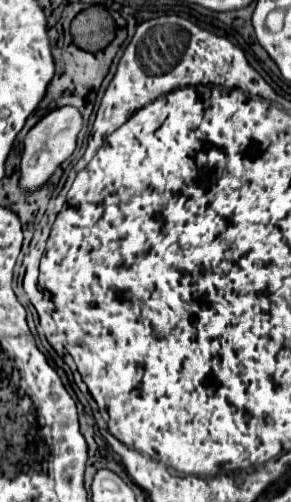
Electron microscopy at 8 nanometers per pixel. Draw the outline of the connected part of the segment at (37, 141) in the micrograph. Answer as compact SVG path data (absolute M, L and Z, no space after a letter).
M74 106L56 108L30 128L30 132L24 138L24 152L22 152L22 164L20 164L20 172L22 172L20 184L24 190L36 190L44 182L48 182L52 172L74 152L76 136L80 128L82 128L82 116Z

